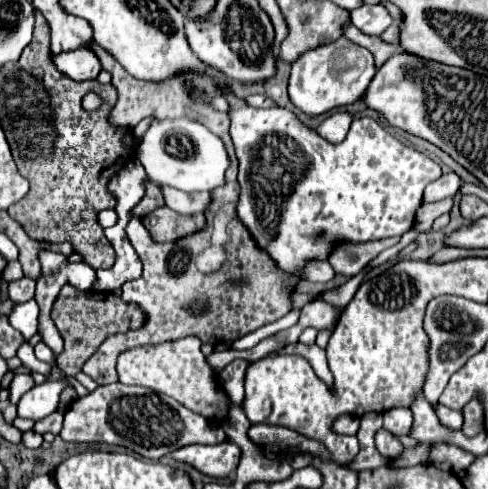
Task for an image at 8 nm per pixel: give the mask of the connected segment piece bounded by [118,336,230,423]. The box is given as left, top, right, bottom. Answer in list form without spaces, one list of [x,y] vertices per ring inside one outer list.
[[[188,336],[178,342],[158,344],[158,346],[144,346],[144,348],[130,348],[128,352],[120,354],[118,358],[118,376],[122,384],[138,384],[172,396],[186,408],[206,416],[210,422],[217,422],[217,415],[228,415],[230,398],[218,386],[212,368],[208,366],[202,350],[202,342],[194,336]]]

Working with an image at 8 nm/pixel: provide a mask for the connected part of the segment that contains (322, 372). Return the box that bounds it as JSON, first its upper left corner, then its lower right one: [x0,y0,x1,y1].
[280,344,334,390]

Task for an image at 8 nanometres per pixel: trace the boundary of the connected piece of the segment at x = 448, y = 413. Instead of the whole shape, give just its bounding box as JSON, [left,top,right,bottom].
[436,404,462,430]

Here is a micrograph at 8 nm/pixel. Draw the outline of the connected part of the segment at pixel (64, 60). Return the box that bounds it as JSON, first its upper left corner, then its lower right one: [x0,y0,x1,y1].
[52,48,102,82]

